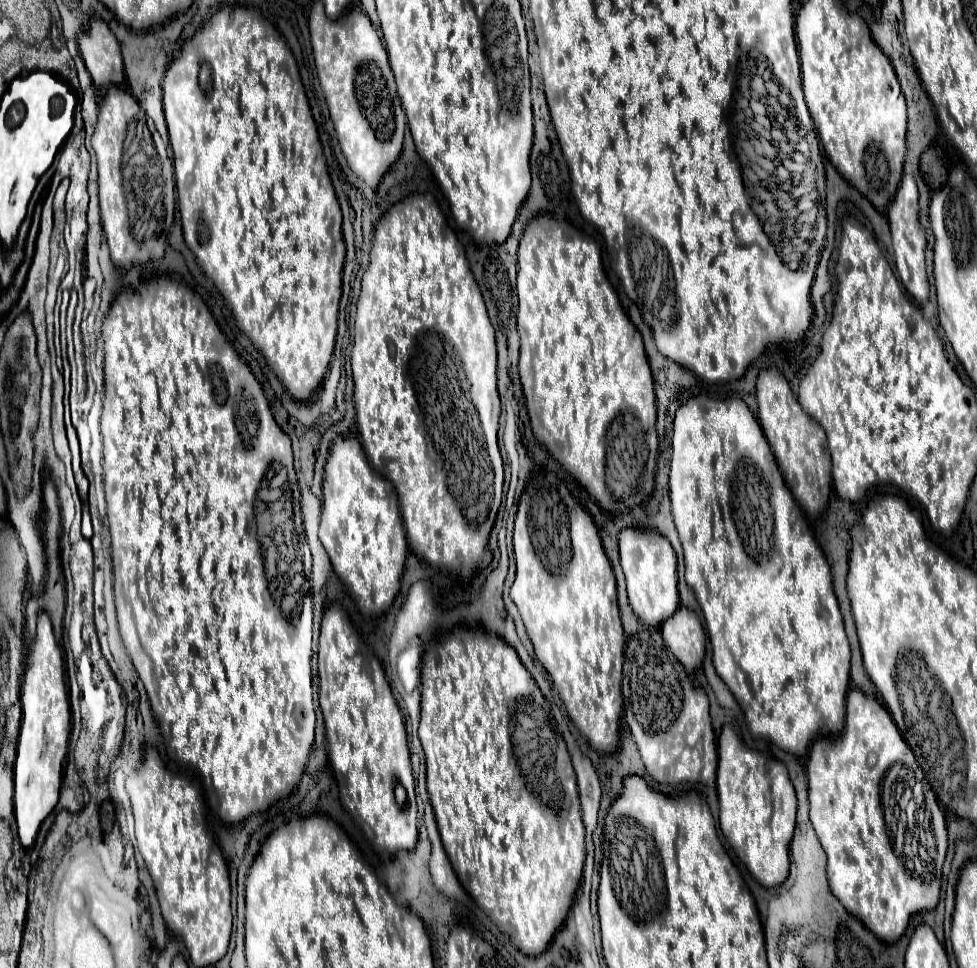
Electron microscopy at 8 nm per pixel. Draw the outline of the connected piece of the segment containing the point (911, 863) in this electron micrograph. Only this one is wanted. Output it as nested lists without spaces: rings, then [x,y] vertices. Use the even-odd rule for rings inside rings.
[[[851,690],[847,694],[847,722],[839,738],[813,742],[807,762],[809,816],[815,834],[827,854],[827,880],[833,896],[845,910],[857,916],[883,942],[897,942],[909,918],[921,910],[933,910],[941,892],[941,868],[947,852],[945,816],[931,786],[925,782],[911,748],[903,740],[891,714],[871,696]],[[917,784],[923,800],[919,802]]]

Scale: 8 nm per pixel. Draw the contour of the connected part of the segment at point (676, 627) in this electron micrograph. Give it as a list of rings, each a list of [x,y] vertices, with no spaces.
[[[681,606],[667,622],[663,622],[661,636],[689,674],[701,668],[705,658],[705,630],[695,612]]]

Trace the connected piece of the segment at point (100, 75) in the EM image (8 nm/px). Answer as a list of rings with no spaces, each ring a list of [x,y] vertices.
[[[93,18],[85,36],[79,36],[79,52],[95,86],[121,86],[125,80],[119,42],[101,18]]]

